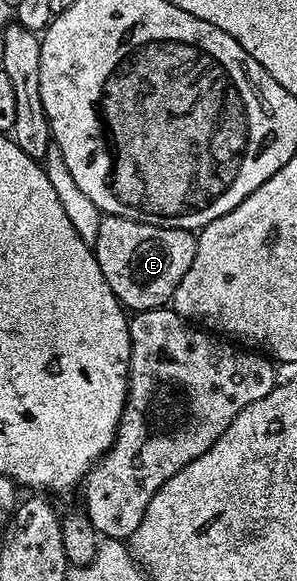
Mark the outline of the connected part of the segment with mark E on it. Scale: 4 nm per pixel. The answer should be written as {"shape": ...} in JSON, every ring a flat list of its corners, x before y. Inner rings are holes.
{"shape":[[103,216,92,243,94,258,118,300,130,311,169,306,174,292,196,259,198,238,191,230,156,227,123,217]]}

